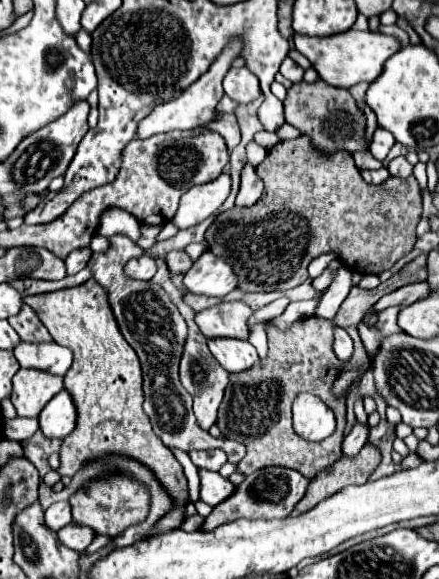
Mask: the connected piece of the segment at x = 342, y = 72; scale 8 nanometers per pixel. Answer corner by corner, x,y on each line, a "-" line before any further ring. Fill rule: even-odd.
355,29
337,33
335,37
307,37
307,35
295,33
293,43
295,43
295,49
311,61
311,65
315,67
315,71
319,73
323,81
327,81
333,87
345,87
345,89
361,81
373,83
381,75
385,61
401,49
395,37
373,33
373,31
355,31

